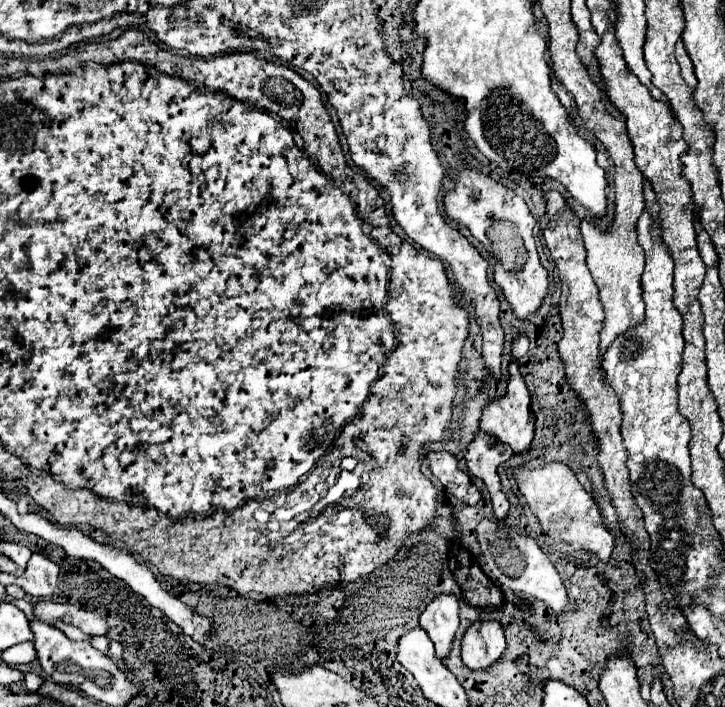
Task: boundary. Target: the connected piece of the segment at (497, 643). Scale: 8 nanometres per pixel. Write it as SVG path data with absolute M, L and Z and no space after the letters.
M475 620L463 634L461 656L465 666L481 670L501 658L505 650L505 634L495 620Z

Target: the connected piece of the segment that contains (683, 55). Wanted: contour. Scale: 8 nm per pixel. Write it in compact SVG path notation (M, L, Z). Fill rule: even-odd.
M681 40L675 46L675 56L677 56L677 62L681 66L681 76L687 80L687 84L691 88L695 88L697 86L697 78L695 78L695 72L693 72L693 64L691 64L691 58L687 56L687 50L685 50L685 46L683 46Z

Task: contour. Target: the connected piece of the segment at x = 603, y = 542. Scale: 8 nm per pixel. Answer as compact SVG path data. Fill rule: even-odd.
M549 462L541 468L519 468L515 472L515 480L519 484L519 492L527 498L531 512L539 518L541 526L551 538L559 538L569 544L579 544L581 548L597 554L599 560L609 562L615 538L603 526L601 510L569 466L565 466L563 462Z

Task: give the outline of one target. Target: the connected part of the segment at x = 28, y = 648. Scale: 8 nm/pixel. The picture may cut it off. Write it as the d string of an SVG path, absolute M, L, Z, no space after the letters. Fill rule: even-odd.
M21 642L3 652L3 662L9 666L17 664L31 664L37 658L37 652L33 648L33 642Z

